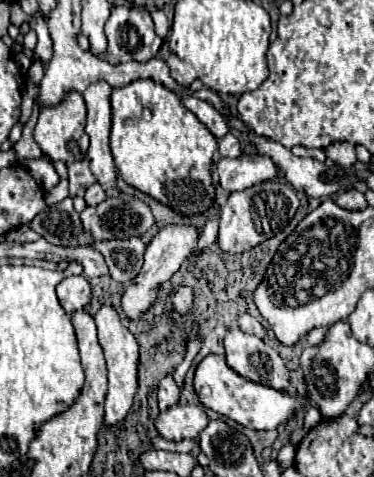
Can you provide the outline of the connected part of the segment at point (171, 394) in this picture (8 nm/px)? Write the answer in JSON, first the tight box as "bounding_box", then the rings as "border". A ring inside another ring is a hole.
{"bounding_box":[158,374,180,412],"border":[[[168,374],[158,382],[158,406],[164,412],[166,408],[178,404],[178,400],[180,400],[180,386],[176,384],[174,376]]]}

